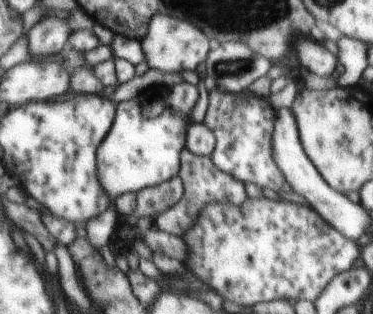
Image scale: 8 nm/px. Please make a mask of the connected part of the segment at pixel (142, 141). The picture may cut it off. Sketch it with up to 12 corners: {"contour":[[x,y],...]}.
{"contour":[[198,90],[121,101],[96,153],[116,199],[178,176]]}

